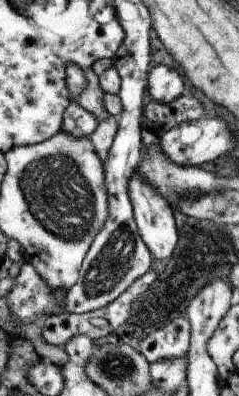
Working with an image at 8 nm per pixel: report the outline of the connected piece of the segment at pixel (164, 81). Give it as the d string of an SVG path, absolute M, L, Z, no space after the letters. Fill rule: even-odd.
M157 65L151 68L147 81L146 90L157 103L171 103L183 95L183 91L185 91L183 77L177 73L177 70L166 65Z

